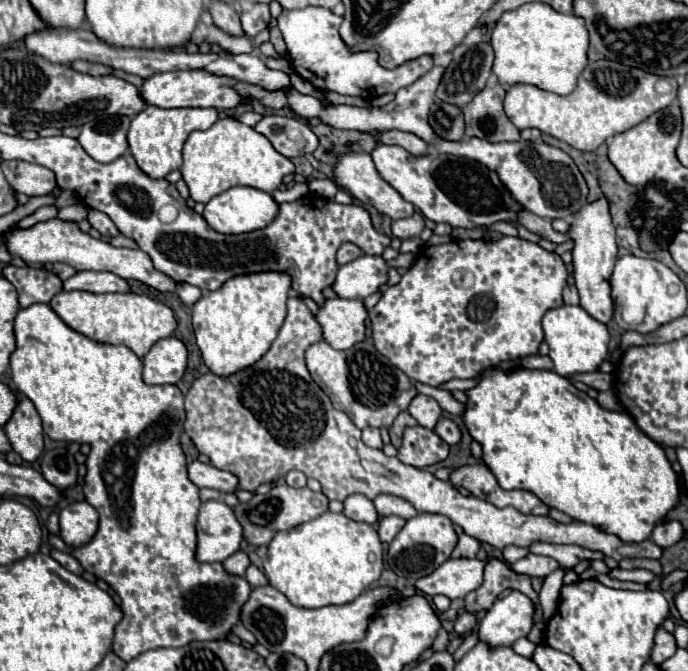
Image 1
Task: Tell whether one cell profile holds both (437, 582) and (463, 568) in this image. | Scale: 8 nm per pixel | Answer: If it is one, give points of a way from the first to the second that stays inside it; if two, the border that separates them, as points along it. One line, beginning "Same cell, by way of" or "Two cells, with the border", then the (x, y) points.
Same cell, by way of (442, 586), (449, 573)

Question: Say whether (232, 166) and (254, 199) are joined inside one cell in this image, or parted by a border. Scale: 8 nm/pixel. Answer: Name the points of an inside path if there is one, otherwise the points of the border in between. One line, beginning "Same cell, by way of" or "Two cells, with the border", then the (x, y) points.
Two cells, with the border (204, 204), (208, 203), (212, 197), (224, 193), (230, 187), (253, 187), (254, 189), (260, 189), (260, 191), (272, 194)

